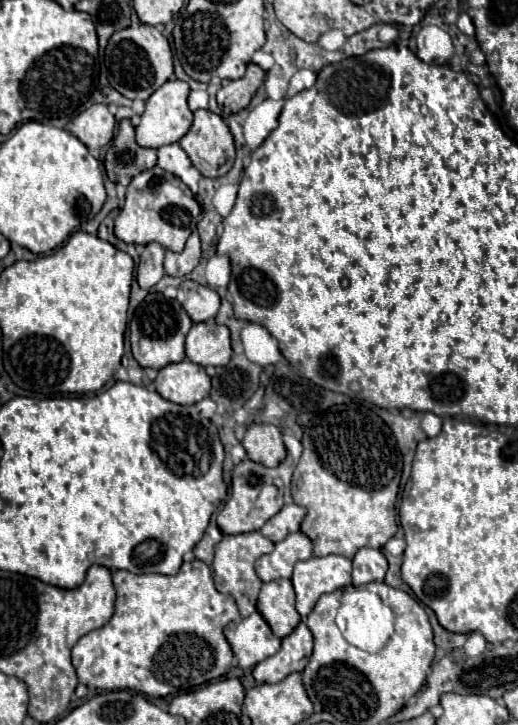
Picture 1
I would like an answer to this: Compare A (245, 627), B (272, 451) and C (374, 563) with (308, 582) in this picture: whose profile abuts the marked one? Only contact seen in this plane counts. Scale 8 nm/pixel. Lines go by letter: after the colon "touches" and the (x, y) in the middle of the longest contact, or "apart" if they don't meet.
A: apart
B: apart
C: touches (351, 571)

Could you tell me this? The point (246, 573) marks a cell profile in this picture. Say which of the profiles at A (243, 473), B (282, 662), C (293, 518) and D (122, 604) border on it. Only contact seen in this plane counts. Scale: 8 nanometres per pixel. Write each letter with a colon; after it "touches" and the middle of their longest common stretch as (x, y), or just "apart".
A: touches (241, 533)
B: apart
C: touches (266, 536)
D: touches (224, 593)

